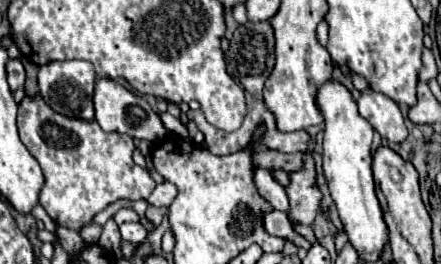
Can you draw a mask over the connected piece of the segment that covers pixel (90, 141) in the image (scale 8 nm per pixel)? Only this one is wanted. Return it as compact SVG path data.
M41 94L25 96L19 102L17 126L21 142L37 158L45 174L39 204L65 228L79 232L109 204L117 200L145 200L157 186L155 180L133 162L133 138L119 132L103 132L95 120L63 116L51 110Z

